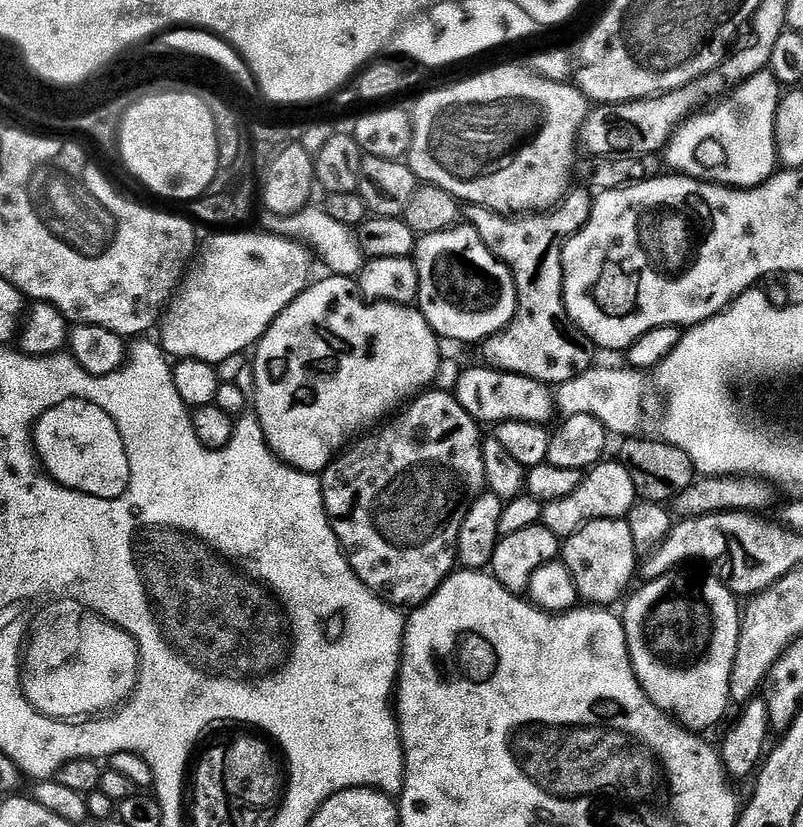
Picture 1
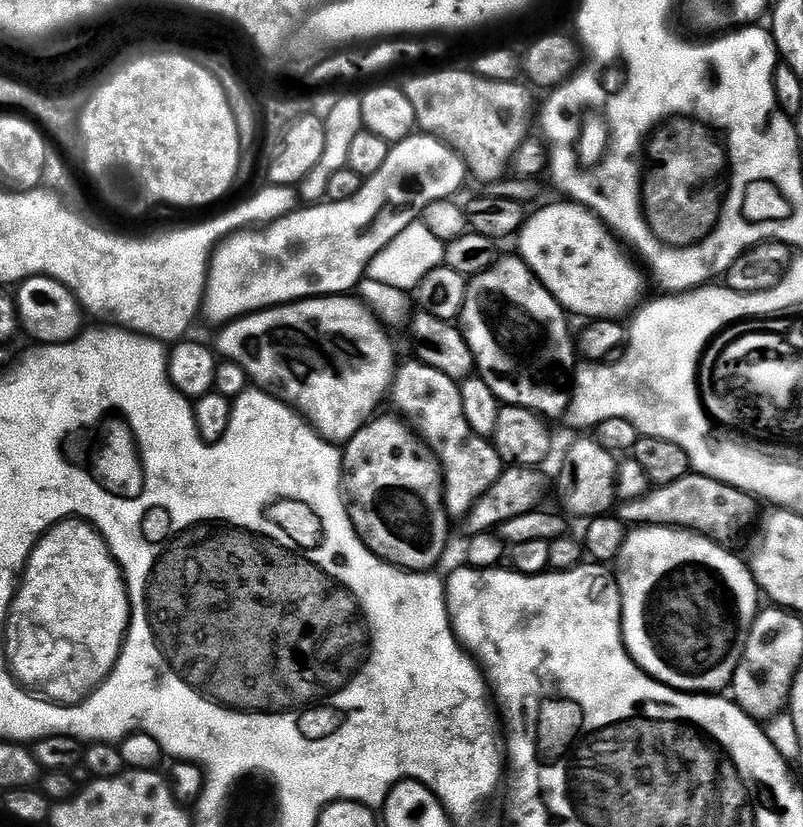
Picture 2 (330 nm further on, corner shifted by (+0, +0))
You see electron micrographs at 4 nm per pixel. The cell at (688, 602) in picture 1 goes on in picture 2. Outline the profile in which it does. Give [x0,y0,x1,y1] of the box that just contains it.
[614,526,762,694]

